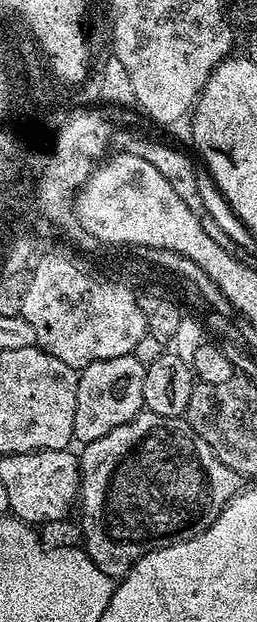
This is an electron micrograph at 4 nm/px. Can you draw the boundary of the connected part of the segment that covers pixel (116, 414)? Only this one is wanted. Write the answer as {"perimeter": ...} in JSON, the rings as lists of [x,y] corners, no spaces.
{"perimeter":[[[132,354],[93,362],[79,372],[77,386],[77,414],[73,414],[74,439],[80,445],[93,442],[109,430],[132,420],[144,411],[145,366]]]}

